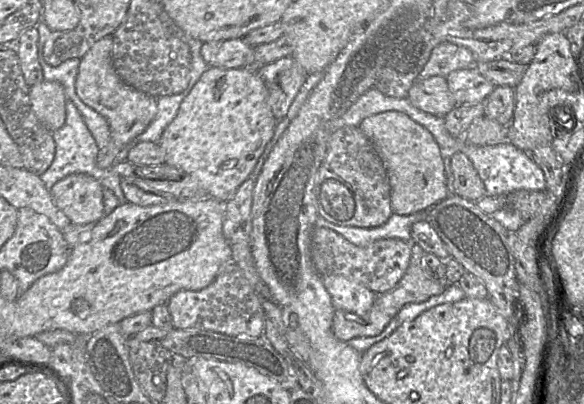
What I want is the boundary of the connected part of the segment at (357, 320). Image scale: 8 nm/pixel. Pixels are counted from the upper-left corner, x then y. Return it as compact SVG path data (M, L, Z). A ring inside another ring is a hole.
M411 242L411 258L405 274L392 290L377 294L377 298L372 308L366 314L357 315L344 310L335 310L332 321L334 336L343 342L347 342L357 337L377 336L382 333L388 323L403 306L409 303L421 303L434 295L441 294L450 283L447 279L437 281L427 278L421 267L421 259L424 254L425 252L417 243Z

